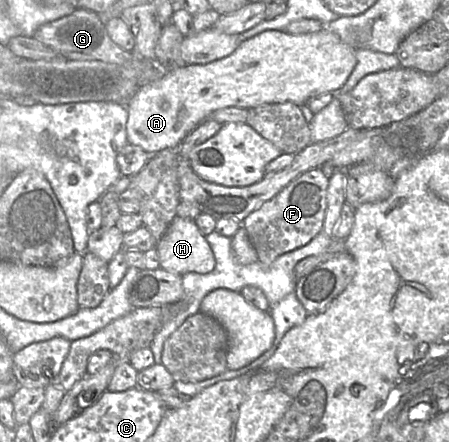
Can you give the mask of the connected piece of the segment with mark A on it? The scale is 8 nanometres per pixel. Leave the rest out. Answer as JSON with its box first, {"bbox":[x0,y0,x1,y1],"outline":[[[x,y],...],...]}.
{"bbox":[126,25,356,154],"outline":[[[326,25],[320,31],[307,34],[290,34],[281,30],[265,30],[249,39],[243,40],[234,52],[224,58],[207,64],[186,64],[181,67],[164,70],[159,78],[139,87],[135,95],[129,100],[127,104],[128,119],[126,124],[127,141],[132,145],[142,148],[148,154],[153,154],[166,148],[179,147],[181,142],[194,128],[208,119],[210,114],[219,109],[228,107],[250,109],[261,104],[284,102],[306,105],[306,102],[316,95],[323,93],[334,93],[335,95],[336,91],[343,86],[356,65],[355,50],[342,42],[336,34],[329,31]]]}

